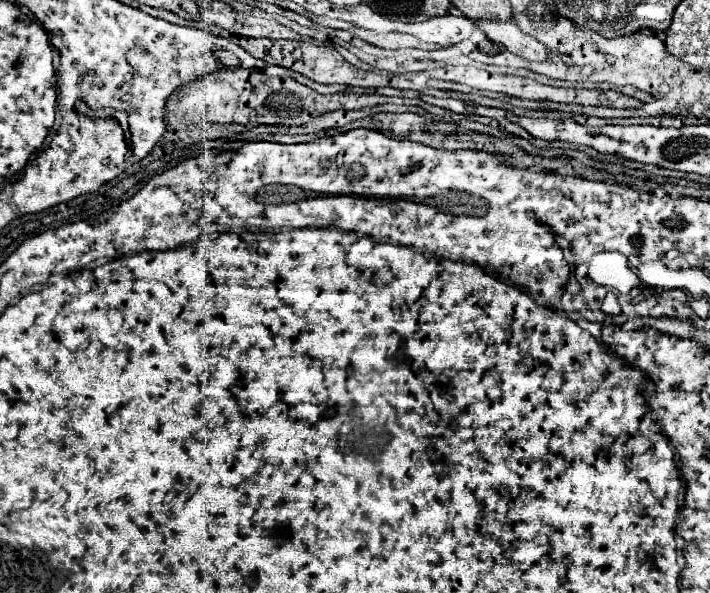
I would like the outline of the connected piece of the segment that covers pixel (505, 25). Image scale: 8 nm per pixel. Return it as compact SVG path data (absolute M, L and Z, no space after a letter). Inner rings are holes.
M474 20L476 28L480 28L488 40L506 46L510 52L526 58L526 60L544 60L546 46L534 40L528 34L522 34L514 20L498 22L498 20Z

